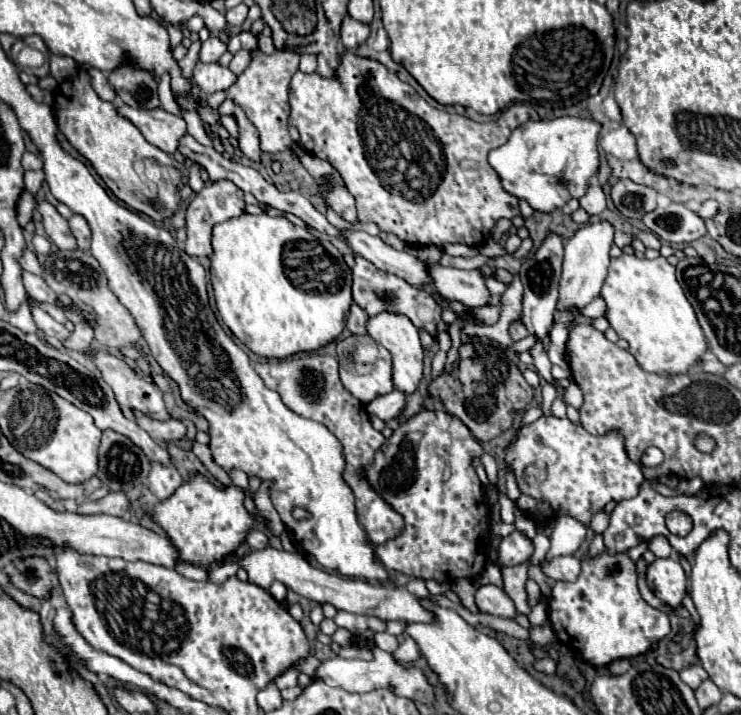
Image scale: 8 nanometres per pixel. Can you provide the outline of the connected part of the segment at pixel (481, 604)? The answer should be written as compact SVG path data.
M481 585L475 593L475 603L477 603L479 611L489 613L489 615L499 615L499 617L513 619L515 613L517 613L509 595L495 585Z

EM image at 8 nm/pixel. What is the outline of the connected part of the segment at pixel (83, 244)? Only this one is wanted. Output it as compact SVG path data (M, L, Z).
M73 215L69 219L69 229L77 241L77 247L81 251L89 251L89 239L91 239L91 231L89 225L85 223L85 219L81 219L81 215Z

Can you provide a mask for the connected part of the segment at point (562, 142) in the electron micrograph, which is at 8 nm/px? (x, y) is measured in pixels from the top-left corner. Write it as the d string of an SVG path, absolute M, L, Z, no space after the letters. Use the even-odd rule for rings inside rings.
M569 115L527 121L511 133L505 145L489 153L489 163L499 173L503 187L511 195L525 199L537 211L551 213L565 205L563 195L567 199L579 199L589 189L589 179L599 171L599 131L601 123L595 119Z

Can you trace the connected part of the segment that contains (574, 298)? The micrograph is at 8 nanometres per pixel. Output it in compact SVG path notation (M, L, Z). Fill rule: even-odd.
M609 221L585 223L575 231L575 235L565 243L565 257L563 257L563 275L559 285L559 305L567 307L583 307L599 297L603 287L607 267L609 267L609 249L613 245L615 229Z

